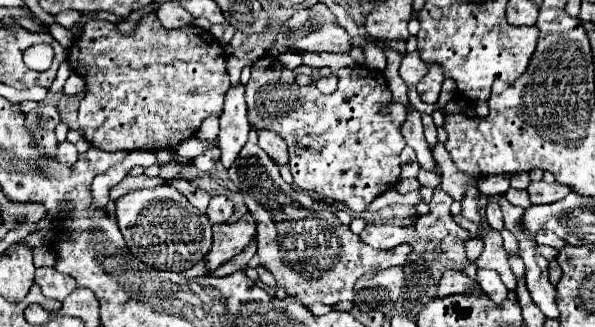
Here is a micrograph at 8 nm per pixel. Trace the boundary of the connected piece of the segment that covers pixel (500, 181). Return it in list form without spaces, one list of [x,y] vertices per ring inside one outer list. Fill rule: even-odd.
[[[490,175],[490,177],[480,177],[476,181],[476,187],[480,193],[492,197],[492,195],[500,195],[506,193],[510,187],[510,177],[508,175]]]

